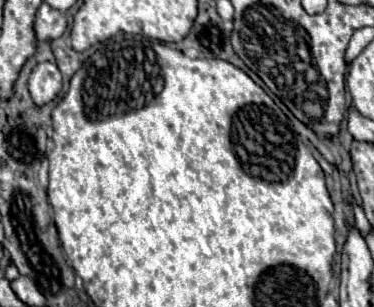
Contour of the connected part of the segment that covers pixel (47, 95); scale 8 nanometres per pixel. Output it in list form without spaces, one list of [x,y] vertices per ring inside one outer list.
[[[39,63],[29,77],[29,91],[35,105],[53,101],[61,91],[61,71],[55,63]]]

